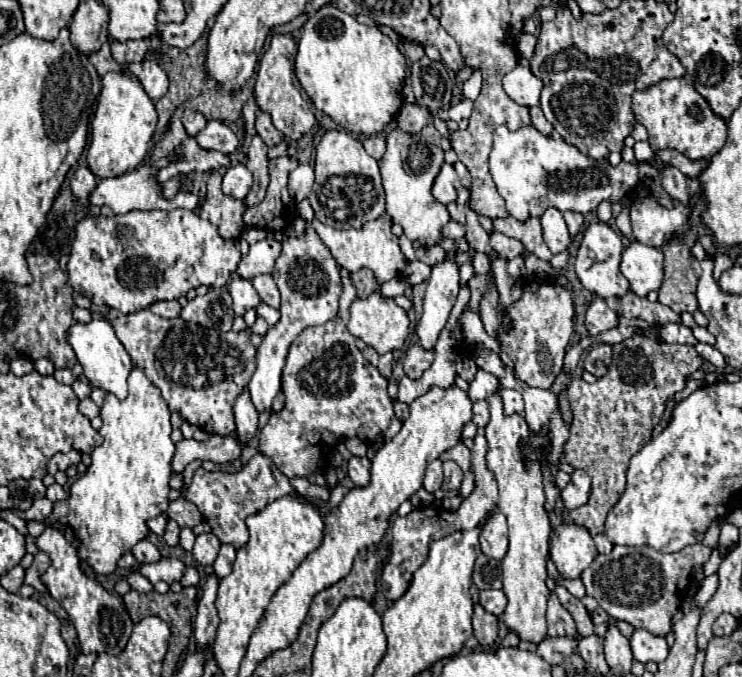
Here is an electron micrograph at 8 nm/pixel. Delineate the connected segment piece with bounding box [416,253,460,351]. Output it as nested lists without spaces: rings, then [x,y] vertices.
[[[448,253],[446,259],[432,267],[432,275],[428,279],[426,295],[424,295],[424,313],[416,327],[418,345],[426,351],[434,349],[440,331],[444,329],[448,315],[454,307],[460,283],[458,283],[458,265],[452,261]]]

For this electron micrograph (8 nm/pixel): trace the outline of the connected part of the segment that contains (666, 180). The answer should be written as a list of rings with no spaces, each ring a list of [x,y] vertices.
[[[666,167],[666,169],[660,171],[660,177],[662,177],[664,191],[670,197],[674,197],[674,199],[682,201],[684,205],[688,205],[690,195],[686,191],[686,177],[684,177],[684,173],[680,173],[676,167]]]

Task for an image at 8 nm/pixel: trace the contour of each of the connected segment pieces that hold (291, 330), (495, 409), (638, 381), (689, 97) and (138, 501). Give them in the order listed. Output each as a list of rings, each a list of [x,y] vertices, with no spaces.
[[[308,225],[308,237],[302,239],[288,239],[284,241],[284,249],[280,259],[276,261],[276,269],[272,273],[280,293],[282,293],[282,305],[280,305],[280,323],[276,327],[270,327],[262,345],[256,353],[256,371],[250,379],[250,399],[258,413],[270,413],[274,397],[280,391],[280,375],[284,369],[284,361],[288,355],[288,345],[310,325],[324,325],[338,313],[338,299],[342,293],[342,279],[340,279],[340,267],[336,265],[332,253],[328,253],[326,245],[316,237],[316,231]]]
[[[498,395],[486,399],[490,405],[490,423],[486,425],[488,439],[488,469],[494,471],[498,481],[498,511],[506,515],[510,529],[510,547],[502,559],[502,581],[508,605],[504,609],[502,621],[508,631],[514,631],[520,641],[542,643],[546,635],[546,603],[550,589],[546,587],[546,561],[548,561],[548,541],[550,541],[550,519],[544,511],[544,487],[540,477],[540,467],[536,461],[524,463],[518,451],[520,439],[528,437],[528,425],[520,413],[506,417],[502,413],[502,401]]]
[[[630,337],[614,345],[614,361],[604,377],[596,383],[574,379],[568,387],[574,421],[570,437],[564,445],[562,461],[584,469],[592,477],[592,493],[586,505],[570,511],[570,521],[584,525],[592,535],[604,533],[608,511],[618,503],[626,487],[626,469],[634,453],[638,453],[652,437],[652,429],[660,423],[668,397],[684,389],[686,377],[700,369],[702,357],[694,345],[670,345],[650,337]]]
[[[684,77],[678,79],[662,79],[656,85],[648,87],[646,91],[636,91],[632,95],[632,111],[650,133],[650,147],[652,149],[678,149],[686,151],[686,157],[690,159],[710,159],[714,153],[718,153],[726,143],[726,121],[716,117],[710,109],[710,105],[692,89],[692,83]]]
[[[134,367],[128,377],[128,397],[120,401],[114,395],[106,395],[104,407],[100,409],[100,417],[104,421],[100,435],[104,437],[102,445],[94,447],[90,453],[90,467],[82,477],[78,477],[64,501],[56,501],[52,513],[48,515],[46,523],[54,529],[72,531],[74,545],[78,549],[80,561],[88,563],[94,573],[108,575],[118,569],[118,559],[124,553],[130,553],[132,547],[148,535],[148,519],[154,519],[168,509],[168,481],[172,475],[172,457],[174,457],[174,443],[170,439],[172,426],[170,423],[171,412],[168,411],[166,401],[160,397],[160,391],[144,377],[142,369]]]

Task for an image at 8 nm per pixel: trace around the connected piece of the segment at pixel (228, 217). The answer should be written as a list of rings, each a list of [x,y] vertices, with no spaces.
[[[218,171],[210,173],[206,199],[200,207],[200,217],[210,221],[212,225],[216,225],[224,239],[238,239],[244,229],[242,215],[244,215],[246,207],[244,207],[244,201],[236,201],[236,199],[224,195],[220,189],[220,181],[222,181],[222,177]]]

